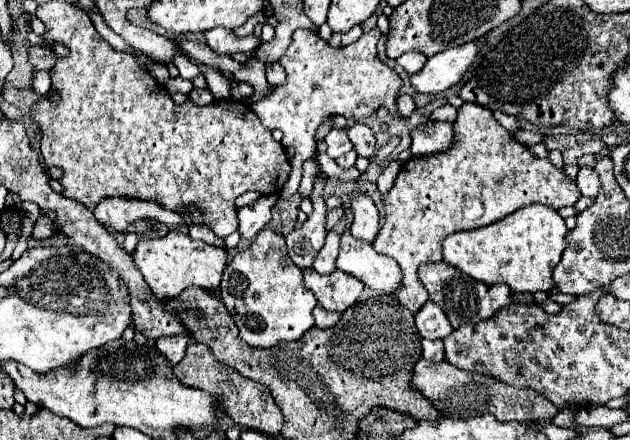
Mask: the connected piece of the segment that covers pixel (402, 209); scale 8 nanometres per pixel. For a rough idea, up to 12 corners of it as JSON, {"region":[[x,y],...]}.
{"region":[[474,102],[454,146],[410,158],[372,246],[400,264],[398,302],[428,300],[420,264],[442,242],[530,204],[576,180]]}

